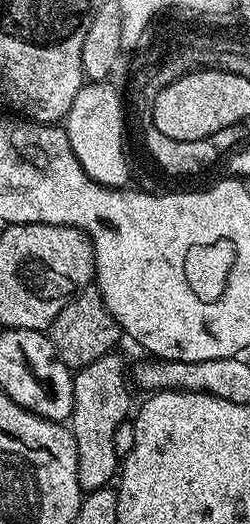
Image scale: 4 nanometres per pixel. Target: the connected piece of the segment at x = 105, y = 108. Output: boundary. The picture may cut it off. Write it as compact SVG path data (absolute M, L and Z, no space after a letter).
M88 81L73 96L73 104L65 119L65 129L69 138L69 148L89 177L102 186L123 188L133 178L132 163L129 161L129 150L123 147L123 112L125 116L125 98L110 82Z

